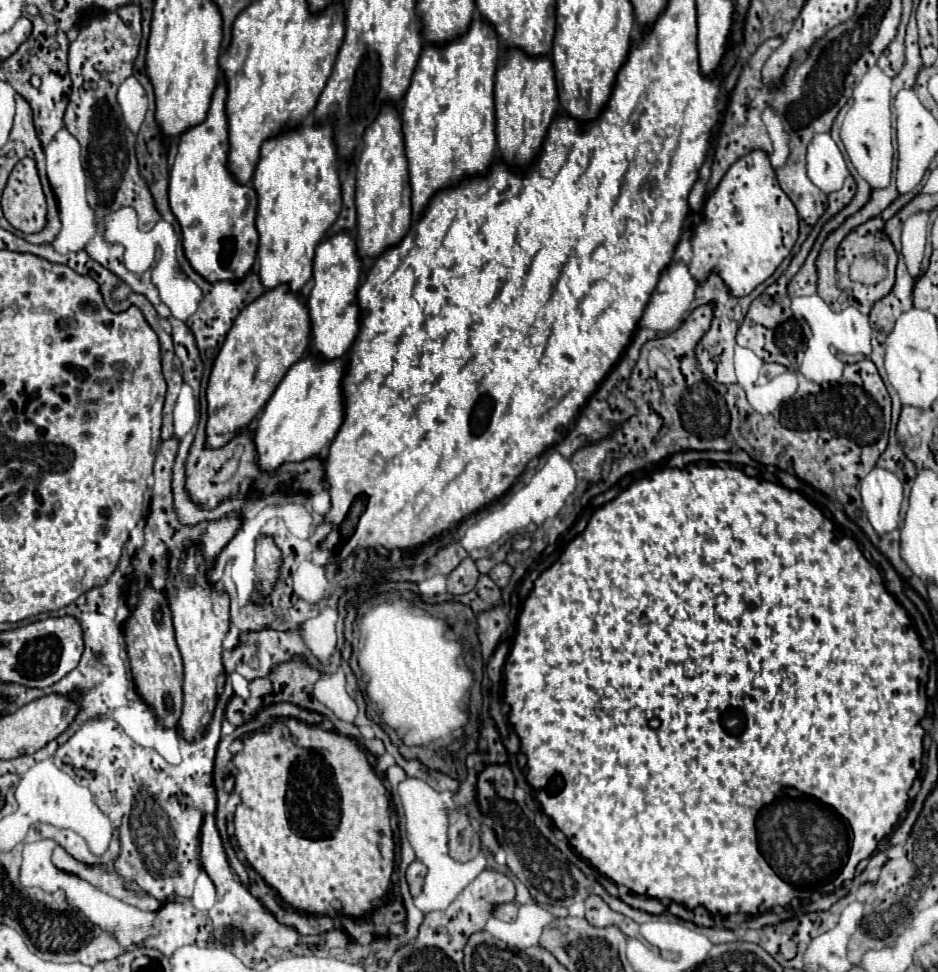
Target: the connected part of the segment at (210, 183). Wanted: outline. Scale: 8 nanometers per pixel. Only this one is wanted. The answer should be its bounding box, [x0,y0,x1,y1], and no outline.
[170,83,258,281]

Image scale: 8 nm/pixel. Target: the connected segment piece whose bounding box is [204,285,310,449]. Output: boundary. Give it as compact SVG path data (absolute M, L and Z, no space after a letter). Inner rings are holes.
M284 285L266 291L236 317L226 341L214 361L206 399L206 449L220 449L246 429L266 405L286 371L306 357L310 345L310 319L306 299L290 293Z

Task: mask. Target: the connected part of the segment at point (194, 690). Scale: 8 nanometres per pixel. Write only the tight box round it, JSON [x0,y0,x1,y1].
[172,573,230,741]

